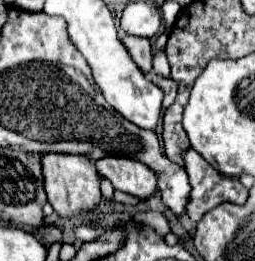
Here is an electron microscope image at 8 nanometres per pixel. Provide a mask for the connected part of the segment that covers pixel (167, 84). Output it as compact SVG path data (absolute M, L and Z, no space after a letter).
M151 73L149 79L155 81L155 85L163 89L163 93L165 93L165 97L163 97L163 107L167 109L167 107L175 101L175 95L177 95L177 83L175 83L173 79L165 79L165 77L159 77L159 75L155 75L155 73Z

